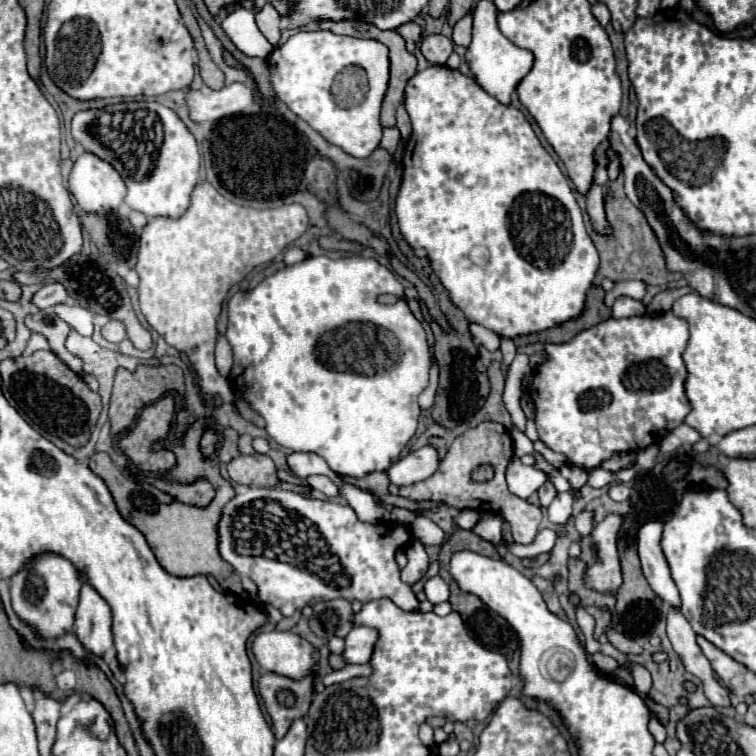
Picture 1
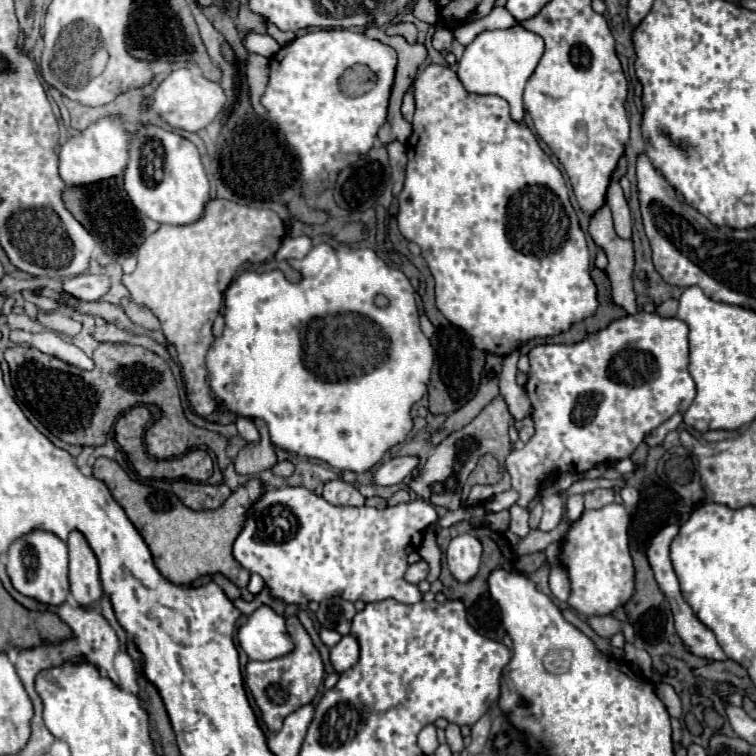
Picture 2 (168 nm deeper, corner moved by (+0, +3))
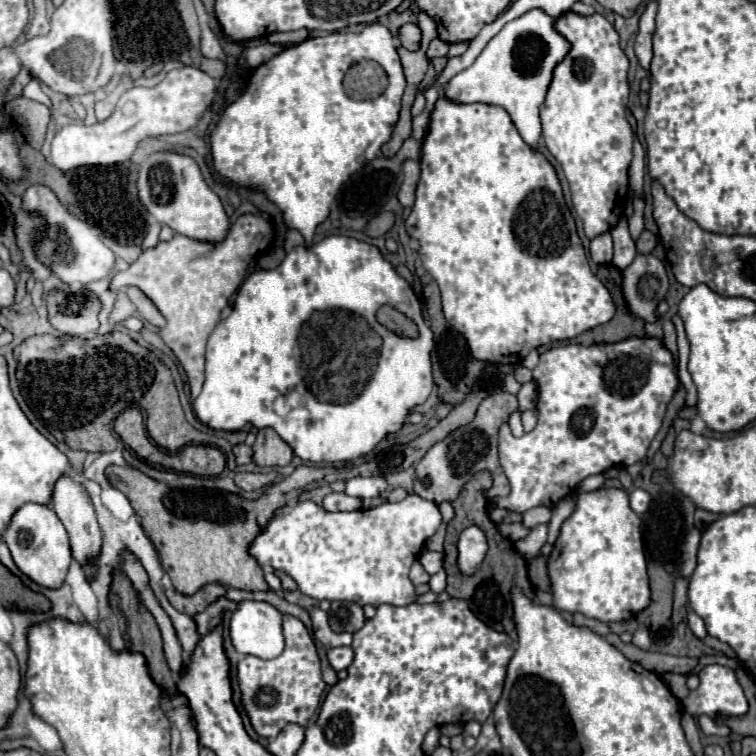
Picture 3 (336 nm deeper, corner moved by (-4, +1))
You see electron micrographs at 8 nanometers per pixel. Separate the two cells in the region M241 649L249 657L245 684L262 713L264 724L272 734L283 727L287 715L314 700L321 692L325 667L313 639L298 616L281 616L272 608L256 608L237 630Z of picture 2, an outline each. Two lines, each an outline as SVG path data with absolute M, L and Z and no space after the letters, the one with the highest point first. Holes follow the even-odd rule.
M256 608L237 630L241 649L251 661L271 661L288 655L295 647L285 623L285 616L276 614L272 608Z
M285 616L287 631L295 645L288 655L272 659L271 661L251 661L247 663L245 684L252 693L256 705L262 713L264 724L272 734L283 727L287 715L314 700L321 692L325 667L320 652L316 649L313 639L306 632L298 616Z

